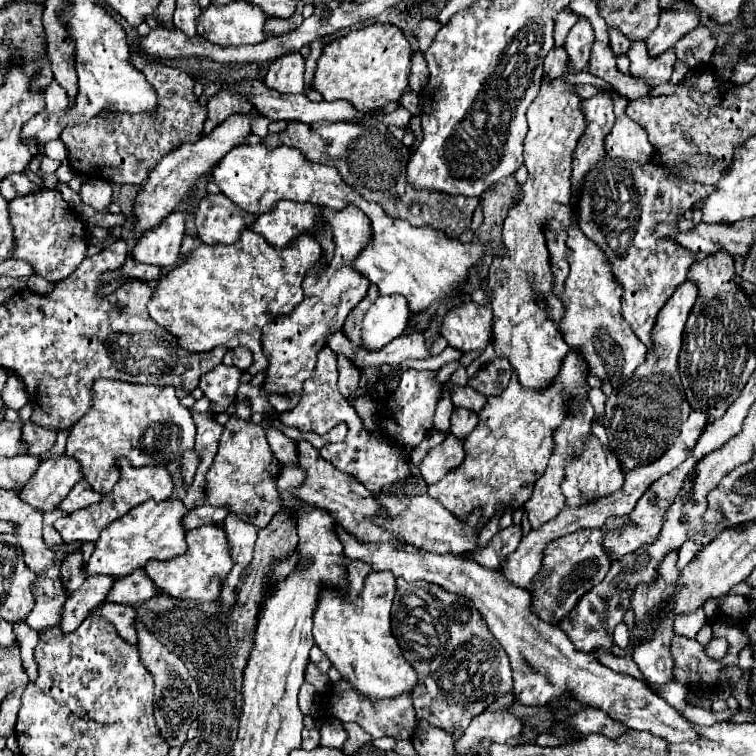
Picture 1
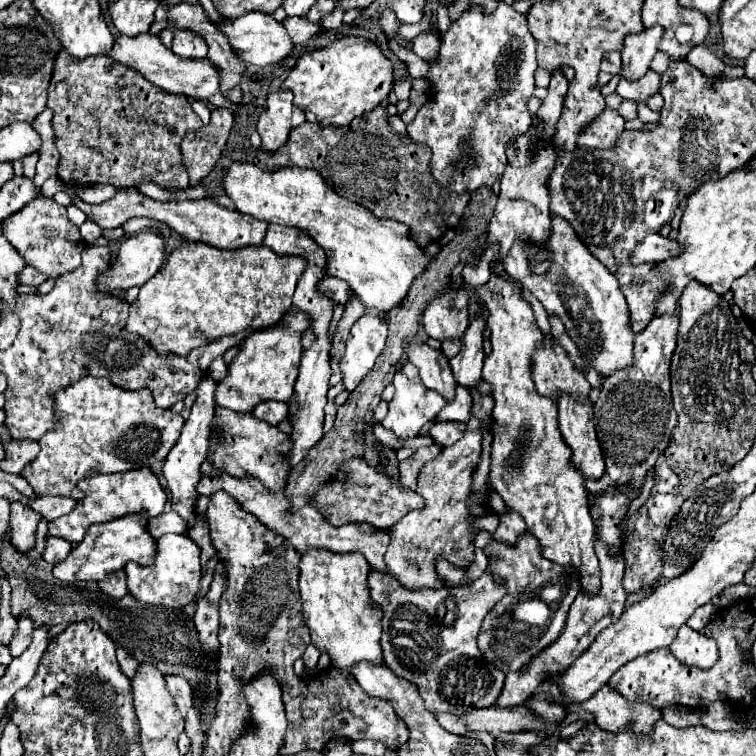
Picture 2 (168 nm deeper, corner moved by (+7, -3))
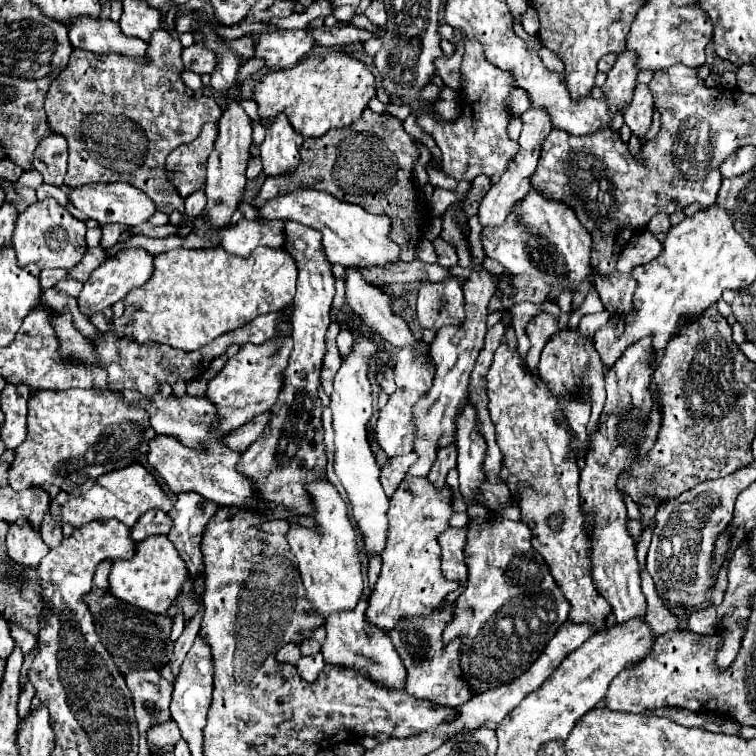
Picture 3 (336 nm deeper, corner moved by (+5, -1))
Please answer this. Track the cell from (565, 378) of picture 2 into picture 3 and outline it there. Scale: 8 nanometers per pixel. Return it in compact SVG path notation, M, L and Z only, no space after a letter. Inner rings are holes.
M546 311L538 313L528 325L526 325L526 333L530 339L530 351L526 353L526 367L534 369L534 365L538 365L538 357L546 345L546 341L550 341L550 337L558 331L558 319Z

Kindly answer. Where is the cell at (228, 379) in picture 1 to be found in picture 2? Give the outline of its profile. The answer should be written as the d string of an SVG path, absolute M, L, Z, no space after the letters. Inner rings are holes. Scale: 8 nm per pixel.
M204 377L200 381L200 387L196 389L198 399L190 411L190 417L186 419L182 433L172 447L172 451L166 457L166 463L162 467L164 477L168 481L168 491L170 491L170 503L172 509L188 521L188 527L194 527L196 521L196 479L200 479L200 465L206 461L206 451L208 451L208 419L212 419L212 407L216 405L214 401L214 391L216 391L216 381L210 377Z

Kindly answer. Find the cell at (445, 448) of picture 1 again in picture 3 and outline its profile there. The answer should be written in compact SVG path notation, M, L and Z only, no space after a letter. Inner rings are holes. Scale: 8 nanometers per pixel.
M412 451L408 455L388 459L388 463L382 467L382 487L388 493L388 497L394 495L396 487L400 485L400 481L406 475L406 469L410 469L410 465L414 465L414 461L418 461L418 455Z

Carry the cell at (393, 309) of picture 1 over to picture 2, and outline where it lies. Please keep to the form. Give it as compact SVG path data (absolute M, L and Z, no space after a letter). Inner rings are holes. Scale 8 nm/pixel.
M364 315L352 325L344 357L340 359L342 385L346 391L354 391L374 367L384 349L386 335L388 327L380 315Z

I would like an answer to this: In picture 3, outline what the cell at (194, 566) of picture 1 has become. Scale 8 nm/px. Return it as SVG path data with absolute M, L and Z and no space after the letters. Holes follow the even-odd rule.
M154 535L138 543L132 559L116 559L110 571L110 593L144 611L166 613L180 597L182 585L190 579L186 563L166 535Z

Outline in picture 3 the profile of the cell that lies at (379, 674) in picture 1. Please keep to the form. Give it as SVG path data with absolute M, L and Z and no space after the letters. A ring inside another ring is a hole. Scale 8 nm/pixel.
M314 481L306 489L314 501L316 527L306 529L300 525L292 525L288 531L288 543L294 557L298 559L306 597L312 603L314 611L322 613L324 617L328 617L330 613L352 611L358 605L358 599L362 597L364 589L358 533L348 517L346 503L328 481Z

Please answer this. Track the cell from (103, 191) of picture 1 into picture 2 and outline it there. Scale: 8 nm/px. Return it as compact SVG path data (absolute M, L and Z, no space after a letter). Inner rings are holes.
M86 219L86 223L80 227L80 233L86 243L94 243L102 235L102 229L96 227L96 223L92 223L92 219Z

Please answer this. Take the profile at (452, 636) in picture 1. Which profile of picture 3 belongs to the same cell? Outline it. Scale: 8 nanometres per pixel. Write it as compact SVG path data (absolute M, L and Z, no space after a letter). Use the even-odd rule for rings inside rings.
M444 601L438 609L434 609L434 613L430 613L430 617L414 617L414 621L398 621L398 629L392 629L388 633L408 671L406 693L446 707L464 705L466 701L478 695L462 675L460 641L450 641L450 645L444 645L442 641L442 631L454 617L454 605L456 603Z

